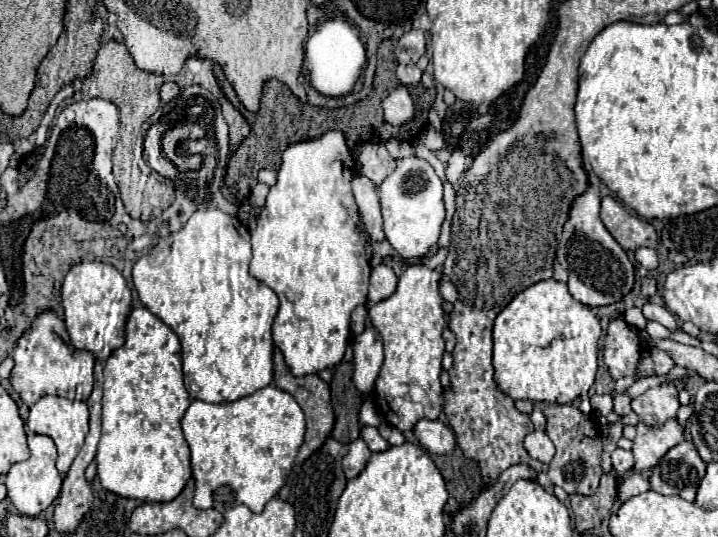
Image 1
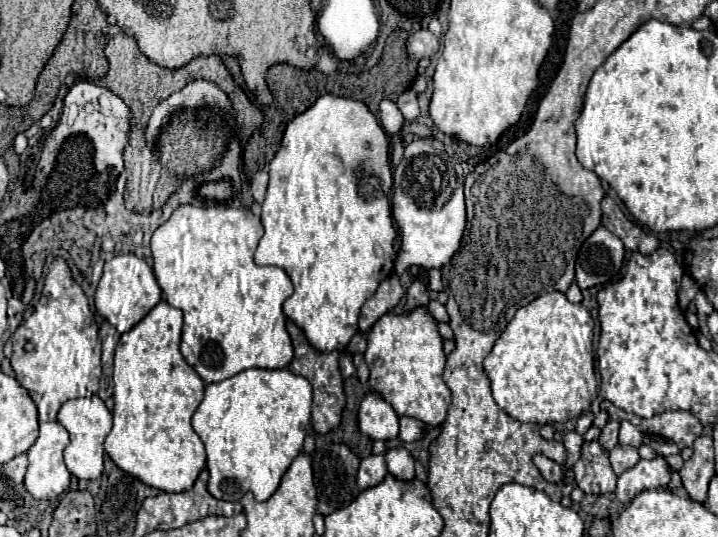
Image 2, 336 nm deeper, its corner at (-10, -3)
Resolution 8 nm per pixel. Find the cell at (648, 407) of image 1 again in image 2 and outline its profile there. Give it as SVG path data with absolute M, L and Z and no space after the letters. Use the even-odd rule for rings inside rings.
M606 400L600 404L600 410L608 412L608 420L618 420L618 422L628 420L636 428L640 428L646 436L660 436L672 440L678 444L678 448L690 448L694 440L702 434L700 420L696 420L690 412L682 412L682 410L656 414L654 418L640 418L636 414L626 414L624 410L616 408Z

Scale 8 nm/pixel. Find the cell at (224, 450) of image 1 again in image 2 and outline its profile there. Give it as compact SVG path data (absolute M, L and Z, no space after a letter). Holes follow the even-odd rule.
M250 368L222 382L206 384L204 400L200 402L198 410L192 416L192 428L206 446L208 454L206 466L210 472L208 492L218 500L230 502L238 502L246 492L254 492L258 502L268 500L276 492L286 468L302 450L302 442L310 428L310 406L312 406L310 382L290 372L288 368L282 370Z

